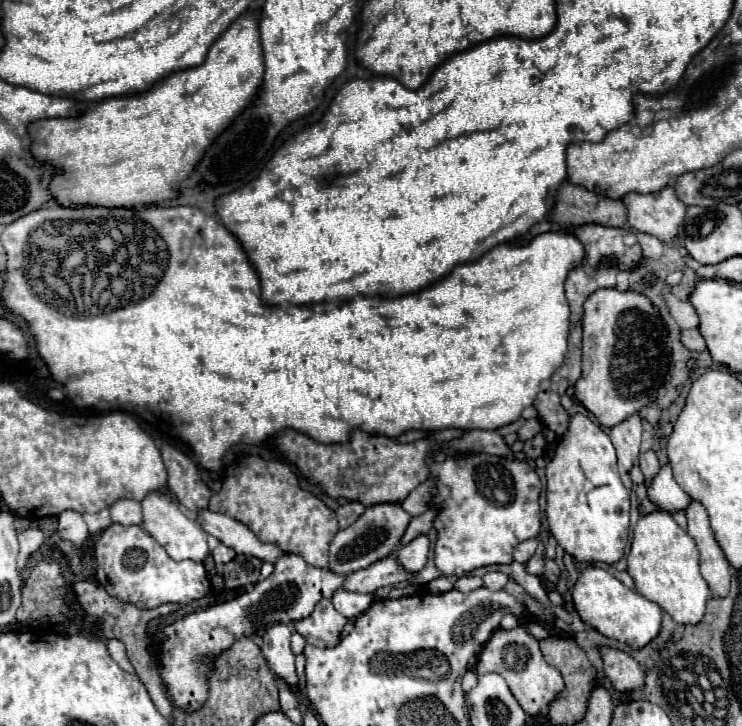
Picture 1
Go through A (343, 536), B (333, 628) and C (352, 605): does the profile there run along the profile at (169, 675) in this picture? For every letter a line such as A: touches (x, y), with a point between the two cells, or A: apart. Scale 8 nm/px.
A: touches (336, 572)
B: touches (312, 609)
C: touches (336, 590)

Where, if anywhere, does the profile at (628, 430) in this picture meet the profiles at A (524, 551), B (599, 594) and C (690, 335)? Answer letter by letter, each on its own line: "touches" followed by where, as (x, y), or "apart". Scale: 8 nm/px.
A: apart
B: apart
C: apart

